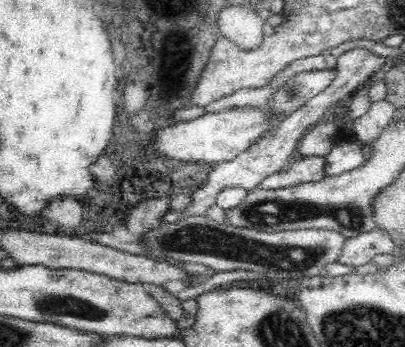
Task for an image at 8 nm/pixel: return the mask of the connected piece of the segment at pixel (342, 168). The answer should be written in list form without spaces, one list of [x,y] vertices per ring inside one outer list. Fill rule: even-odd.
[[[348,141],[332,145],[325,157],[324,175],[330,177],[346,173],[359,167],[365,160],[365,149],[358,143]]]

